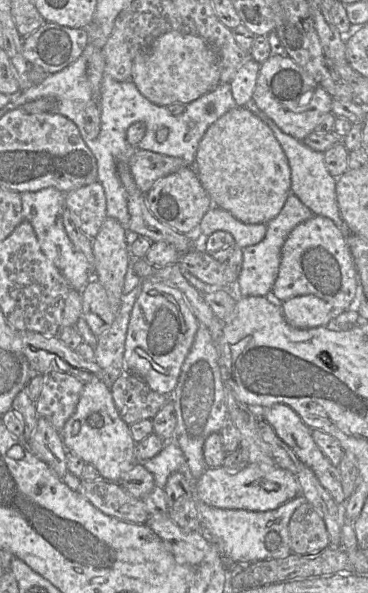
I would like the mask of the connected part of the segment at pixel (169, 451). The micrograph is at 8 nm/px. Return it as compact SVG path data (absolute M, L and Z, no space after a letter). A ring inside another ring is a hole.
M172 441L165 443L162 450L153 458L148 459L144 462L136 462L136 463L143 463L144 467L153 475L155 485L163 489L171 474L175 472L186 471L186 458L180 447Z

